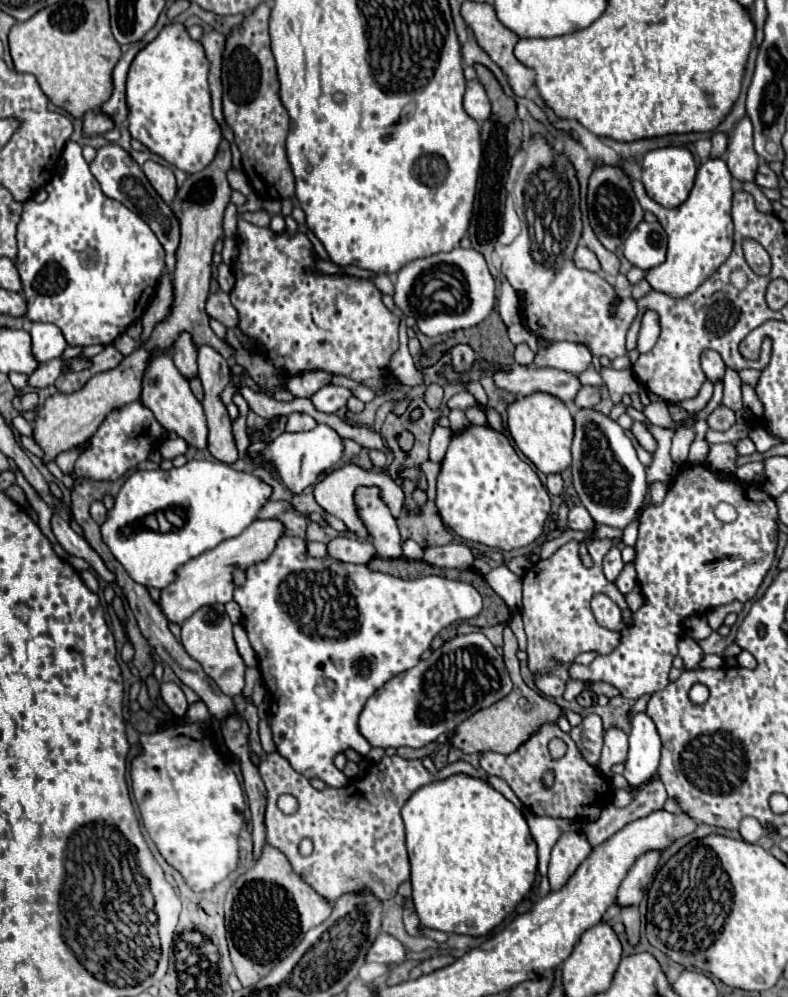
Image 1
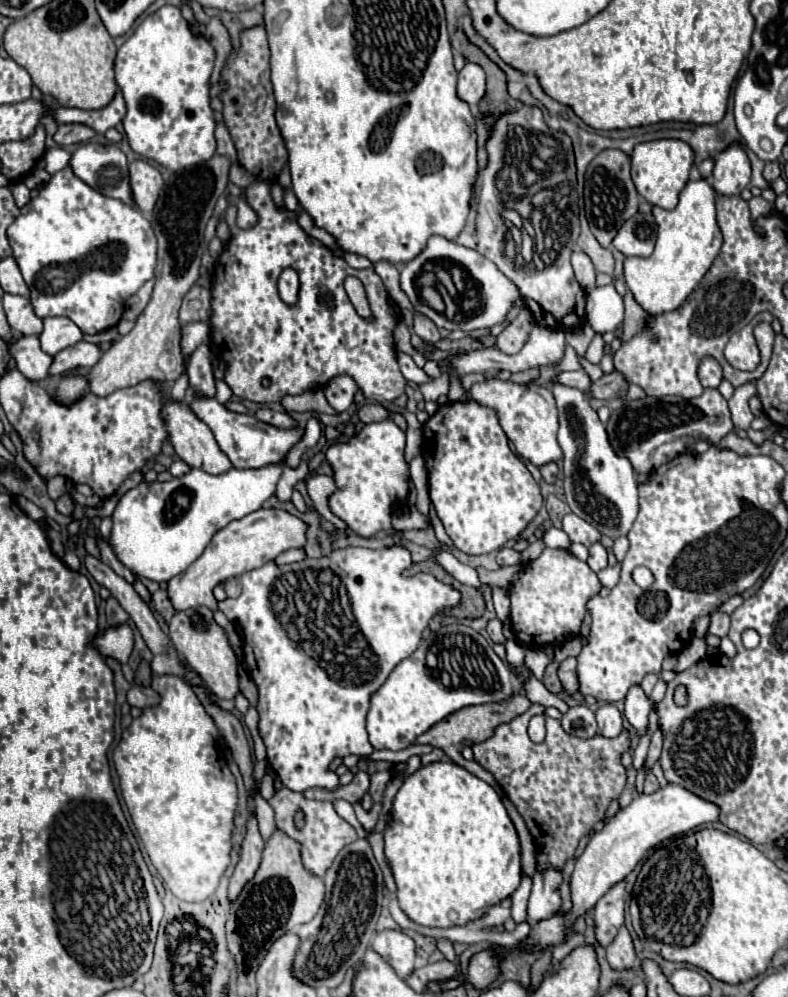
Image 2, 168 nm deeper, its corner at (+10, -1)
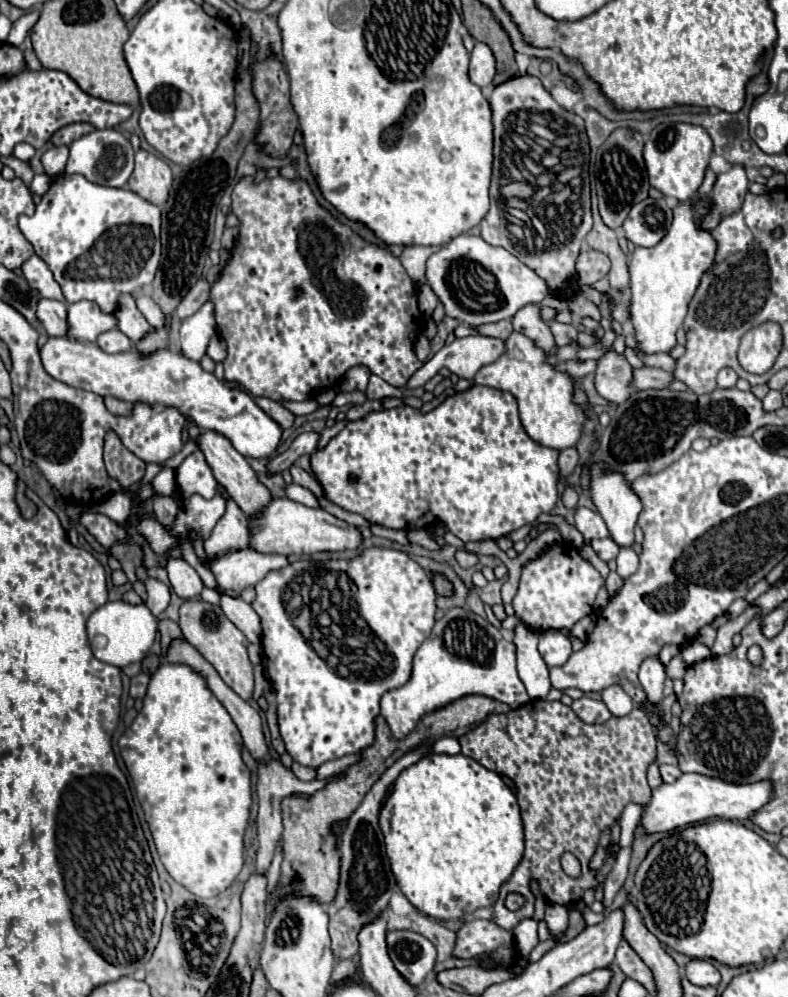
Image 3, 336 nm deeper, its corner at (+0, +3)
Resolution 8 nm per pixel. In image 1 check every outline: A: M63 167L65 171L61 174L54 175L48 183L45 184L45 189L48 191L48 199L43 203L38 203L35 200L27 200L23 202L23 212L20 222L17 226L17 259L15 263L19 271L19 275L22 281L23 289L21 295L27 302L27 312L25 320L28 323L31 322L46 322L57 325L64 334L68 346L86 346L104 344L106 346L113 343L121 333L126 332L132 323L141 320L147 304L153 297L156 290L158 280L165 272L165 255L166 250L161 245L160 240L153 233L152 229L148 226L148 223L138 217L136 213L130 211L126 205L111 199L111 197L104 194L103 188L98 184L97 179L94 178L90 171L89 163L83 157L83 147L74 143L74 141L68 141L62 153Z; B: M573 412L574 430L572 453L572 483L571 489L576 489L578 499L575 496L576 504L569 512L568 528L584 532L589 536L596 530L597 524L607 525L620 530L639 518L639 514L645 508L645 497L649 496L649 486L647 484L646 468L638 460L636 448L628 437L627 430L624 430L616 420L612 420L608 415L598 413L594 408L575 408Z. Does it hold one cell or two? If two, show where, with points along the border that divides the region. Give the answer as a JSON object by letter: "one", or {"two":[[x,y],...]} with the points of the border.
{"A":"one","B":{"two":[[576,502],[583,506],[596,524]]}}

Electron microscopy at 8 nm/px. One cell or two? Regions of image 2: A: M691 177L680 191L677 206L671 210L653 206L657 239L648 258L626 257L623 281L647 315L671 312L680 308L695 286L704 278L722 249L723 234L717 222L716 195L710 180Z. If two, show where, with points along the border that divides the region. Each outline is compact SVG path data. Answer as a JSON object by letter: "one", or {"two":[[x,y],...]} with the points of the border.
{"A":"one"}

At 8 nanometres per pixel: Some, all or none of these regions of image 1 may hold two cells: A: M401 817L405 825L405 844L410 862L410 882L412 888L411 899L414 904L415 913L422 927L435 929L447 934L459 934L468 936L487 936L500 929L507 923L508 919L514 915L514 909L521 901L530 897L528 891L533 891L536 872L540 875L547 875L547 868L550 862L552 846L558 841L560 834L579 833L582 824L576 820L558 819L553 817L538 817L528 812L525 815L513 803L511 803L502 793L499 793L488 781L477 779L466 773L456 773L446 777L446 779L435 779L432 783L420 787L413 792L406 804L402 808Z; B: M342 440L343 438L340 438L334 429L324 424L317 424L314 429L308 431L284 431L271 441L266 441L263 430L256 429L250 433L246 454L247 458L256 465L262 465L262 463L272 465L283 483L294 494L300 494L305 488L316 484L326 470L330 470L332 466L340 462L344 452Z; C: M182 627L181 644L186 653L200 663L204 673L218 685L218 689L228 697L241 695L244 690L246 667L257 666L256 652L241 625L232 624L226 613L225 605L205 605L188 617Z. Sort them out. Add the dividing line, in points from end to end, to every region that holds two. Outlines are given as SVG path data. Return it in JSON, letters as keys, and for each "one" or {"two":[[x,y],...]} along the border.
{"A":{"two":[[525,815],[527,826],[536,846],[537,871]]},"B":"one","C":{"two":[[233,624],[232,635],[237,651],[247,665]]}}

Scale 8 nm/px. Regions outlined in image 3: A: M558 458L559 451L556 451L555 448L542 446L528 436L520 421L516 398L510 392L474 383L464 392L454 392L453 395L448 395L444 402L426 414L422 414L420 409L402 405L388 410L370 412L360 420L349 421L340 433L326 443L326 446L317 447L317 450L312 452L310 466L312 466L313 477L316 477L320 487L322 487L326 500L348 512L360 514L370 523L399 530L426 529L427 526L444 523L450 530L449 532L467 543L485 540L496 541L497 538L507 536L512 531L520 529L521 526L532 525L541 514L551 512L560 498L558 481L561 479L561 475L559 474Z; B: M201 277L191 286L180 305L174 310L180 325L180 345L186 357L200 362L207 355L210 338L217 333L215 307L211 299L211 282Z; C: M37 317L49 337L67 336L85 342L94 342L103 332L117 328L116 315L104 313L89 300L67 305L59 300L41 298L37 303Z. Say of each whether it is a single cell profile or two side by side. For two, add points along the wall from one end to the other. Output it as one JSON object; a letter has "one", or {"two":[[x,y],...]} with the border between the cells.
{"A":"one","B":{"two":[[210,299],[194,313],[179,322]]},"C":{"two":[[68,305],[66,315],[67,335]]}}

